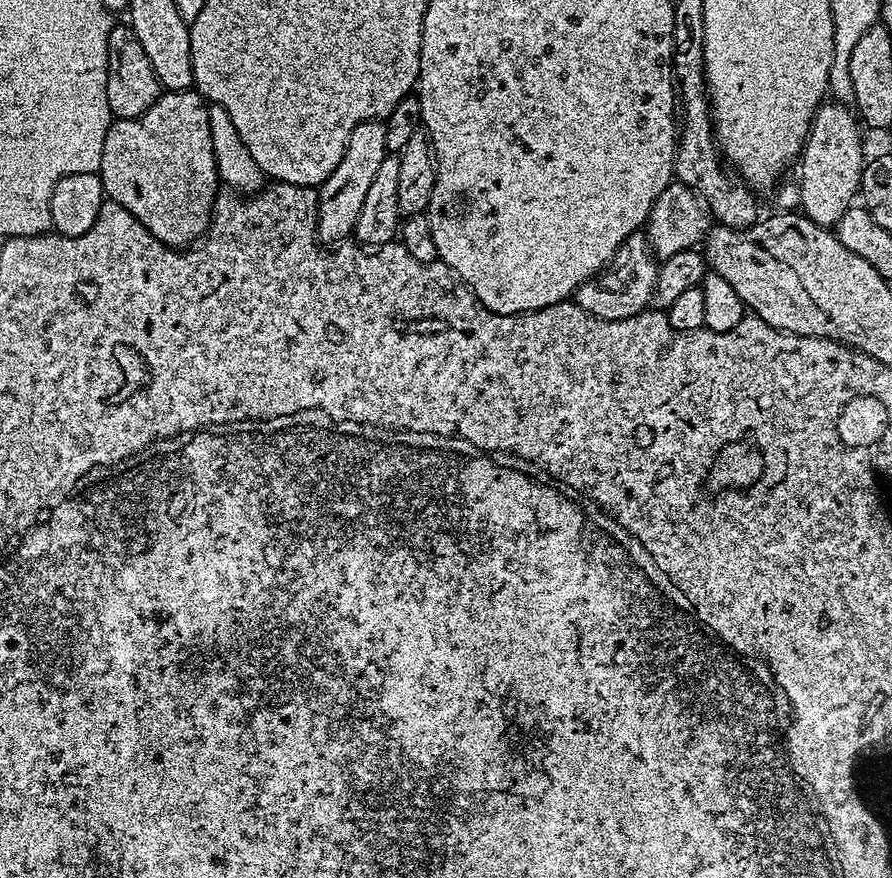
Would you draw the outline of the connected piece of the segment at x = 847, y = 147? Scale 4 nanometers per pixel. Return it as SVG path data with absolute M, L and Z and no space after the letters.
M825 102L816 112L812 128L808 131L808 141L800 151L799 207L805 216L809 216L822 228L831 229L835 226L857 199L866 163L860 128L862 129L861 121L849 105Z

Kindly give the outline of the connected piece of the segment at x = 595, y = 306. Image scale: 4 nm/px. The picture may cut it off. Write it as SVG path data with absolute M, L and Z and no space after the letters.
M643 231L635 232L624 240L603 272L597 272L591 280L578 286L574 293L574 303L599 320L625 320L637 316L653 303L657 271L658 261L652 254L647 235Z

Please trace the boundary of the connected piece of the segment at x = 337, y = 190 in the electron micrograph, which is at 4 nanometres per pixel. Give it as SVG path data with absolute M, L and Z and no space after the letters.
M383 120L362 122L350 130L350 142L346 142L346 154L342 162L334 166L334 174L319 185L316 197L316 238L324 246L339 246L356 231L358 214L362 214L362 202L366 190L374 182L374 177L382 167L382 162L390 155L386 146L386 126Z

